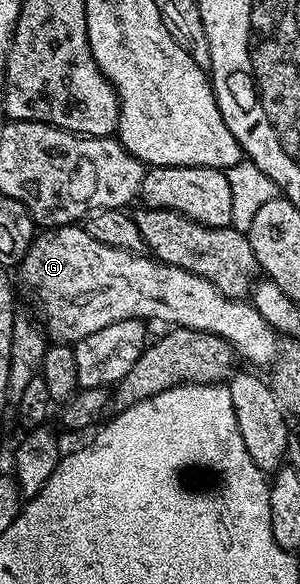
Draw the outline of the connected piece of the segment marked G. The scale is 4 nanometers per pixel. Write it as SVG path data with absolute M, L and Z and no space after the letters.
M79 225L40 230L27 246L27 252L17 264L17 270L18 286L20 283L31 294L31 299L39 310L38 318L46 338L55 343L80 343L85 337L89 337L89 333L97 333L97 329L105 329L105 325L113 325L117 321L156 319L159 323L167 323L166 325L219 335L233 345L242 358L244 355L249 362L256 363L259 367L266 368L274 364L279 353L280 336L275 328L269 325L269 321L261 317L254 303L225 297L225 293L205 281L205 277L197 277L197 273L189 273L180 267L160 263L143 253L126 251L97 241L97 237L89 237L89 233Z

